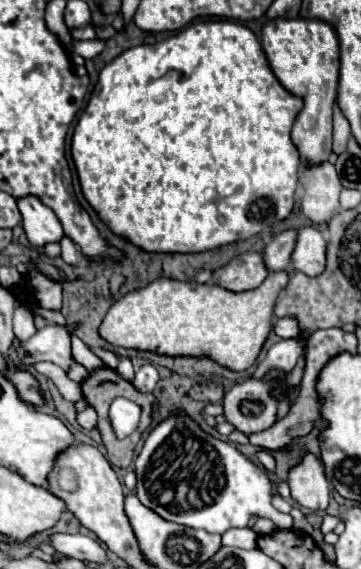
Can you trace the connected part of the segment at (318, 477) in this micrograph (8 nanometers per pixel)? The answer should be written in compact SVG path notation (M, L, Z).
M306 451L304 457L290 467L288 485L292 497L300 505L312 511L324 511L328 507L328 481L324 477L324 467L314 453Z

